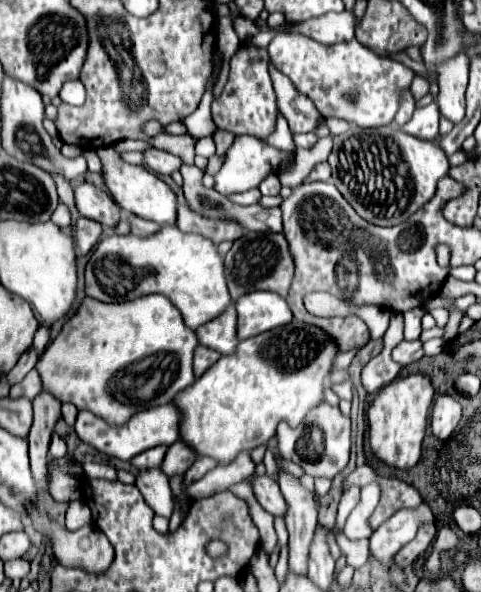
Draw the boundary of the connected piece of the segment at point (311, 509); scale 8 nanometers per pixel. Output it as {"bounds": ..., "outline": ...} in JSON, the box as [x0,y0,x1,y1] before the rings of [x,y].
{"bounds":[279,472,317,576],"outline":[[[279,472],[279,488],[287,500],[287,530],[289,530],[289,570],[307,576],[309,546],[317,526],[317,508],[311,494],[299,484],[295,476]]]}

